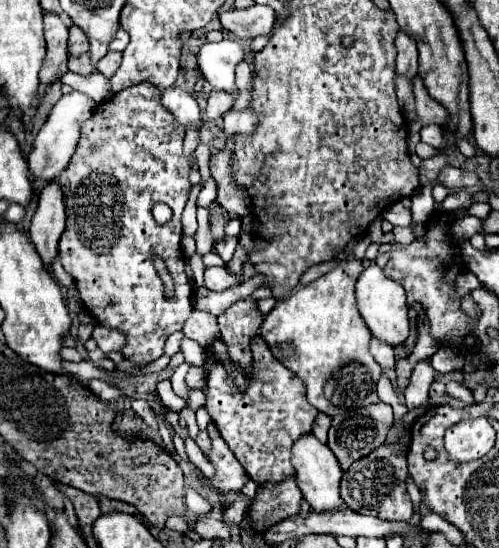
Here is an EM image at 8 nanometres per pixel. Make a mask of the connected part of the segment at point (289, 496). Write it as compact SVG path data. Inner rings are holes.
M294 476L276 484L262 484L258 486L258 492L248 508L250 524L254 530L262 532L280 520L296 516L300 512L300 504L302 492Z

